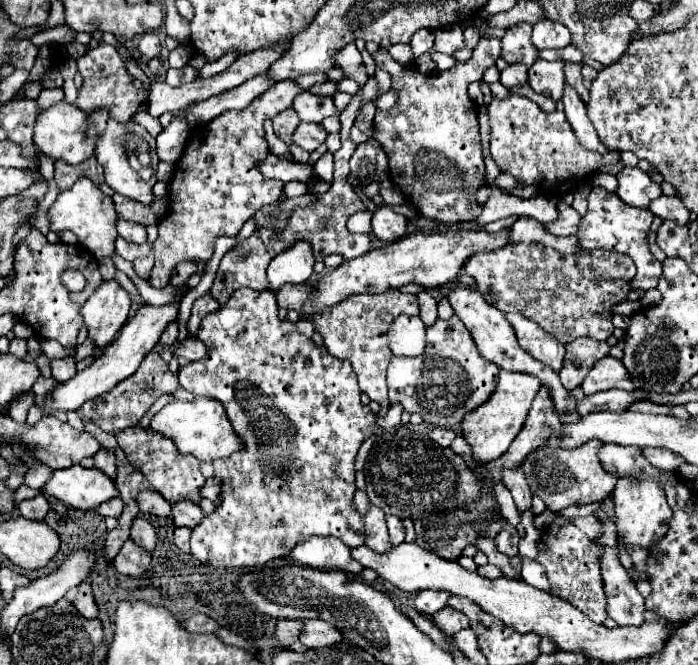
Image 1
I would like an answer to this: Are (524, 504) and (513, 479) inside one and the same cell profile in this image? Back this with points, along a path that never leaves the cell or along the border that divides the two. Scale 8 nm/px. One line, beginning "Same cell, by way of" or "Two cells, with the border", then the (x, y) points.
Same cell, by way of (522, 503)

